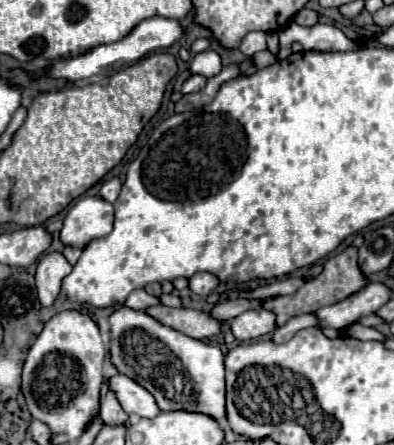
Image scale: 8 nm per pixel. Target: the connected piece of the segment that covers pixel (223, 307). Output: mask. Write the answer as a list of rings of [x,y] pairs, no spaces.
[[[233,299],[233,301],[223,301],[223,303],[217,303],[209,309],[209,315],[219,321],[219,323],[225,323],[225,321],[231,321],[233,317],[241,315],[243,311],[247,309],[257,309],[259,307],[259,299]]]

